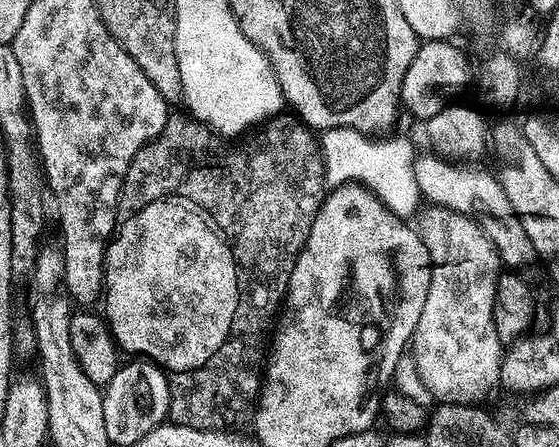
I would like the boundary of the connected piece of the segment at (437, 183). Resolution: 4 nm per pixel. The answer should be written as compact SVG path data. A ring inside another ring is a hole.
M442 154L437 155L419 155L415 159L414 174L421 199L433 207L447 208L460 216L466 216L476 228L478 224L479 230L490 239L489 247L497 252L499 261L507 269L522 270L518 268L536 260L532 238L524 234L524 226L512 210L512 202L508 202L508 194L504 194L497 175L489 167L477 168L470 164L474 162L459 162Z

